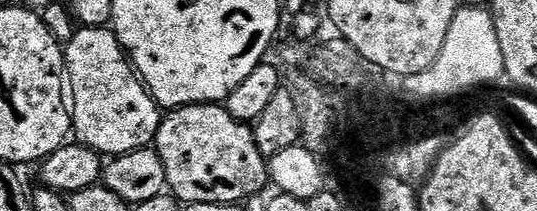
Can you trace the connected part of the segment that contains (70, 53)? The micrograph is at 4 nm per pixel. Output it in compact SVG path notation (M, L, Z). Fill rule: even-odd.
M75 29L70 41L65 43L64 53L65 77L72 99L73 137L103 156L147 149L158 135L158 125L164 114L150 91L143 86L113 29Z

